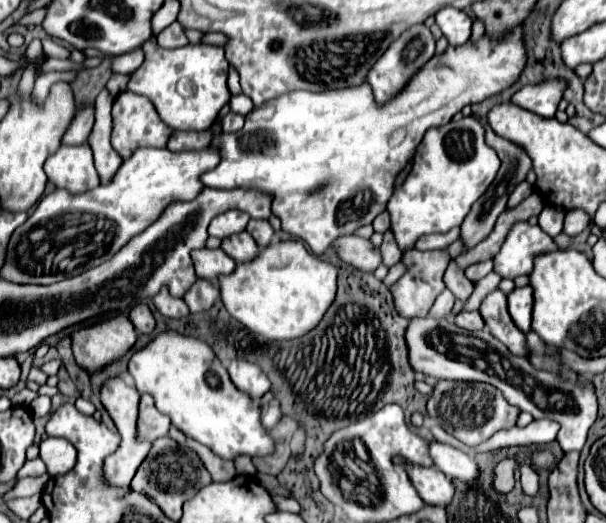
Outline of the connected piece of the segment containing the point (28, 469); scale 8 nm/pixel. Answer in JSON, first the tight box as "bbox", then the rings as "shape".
{"bbox":[17,457,44,479],"shape":[[[39,457],[33,460],[26,460],[24,465],[17,473],[17,479],[22,479],[26,477],[38,477],[44,473],[44,463]]]}

